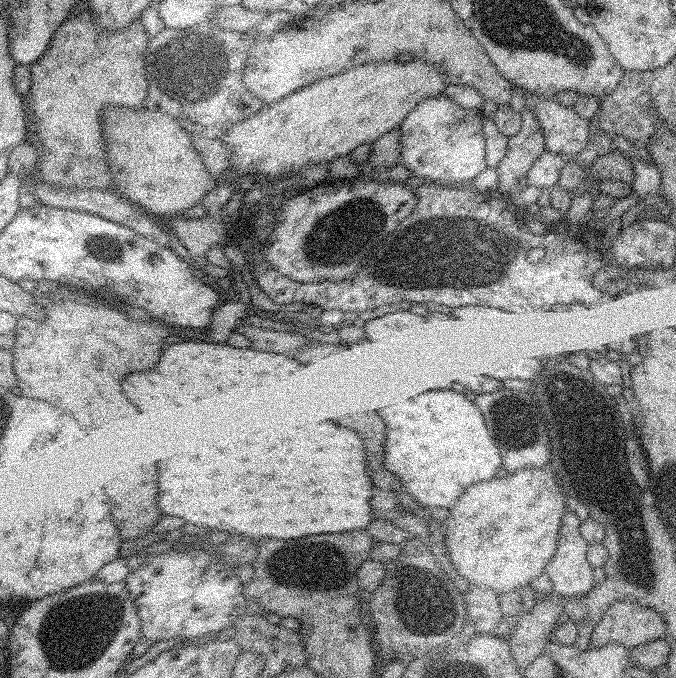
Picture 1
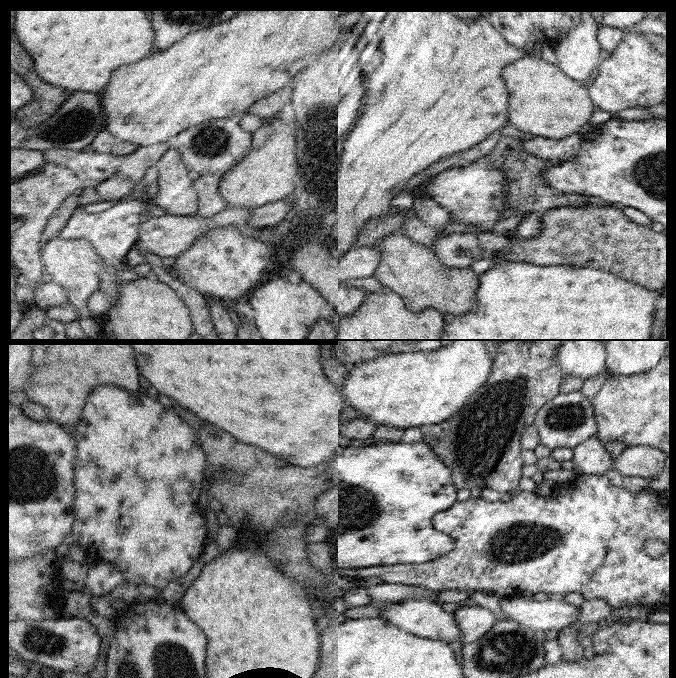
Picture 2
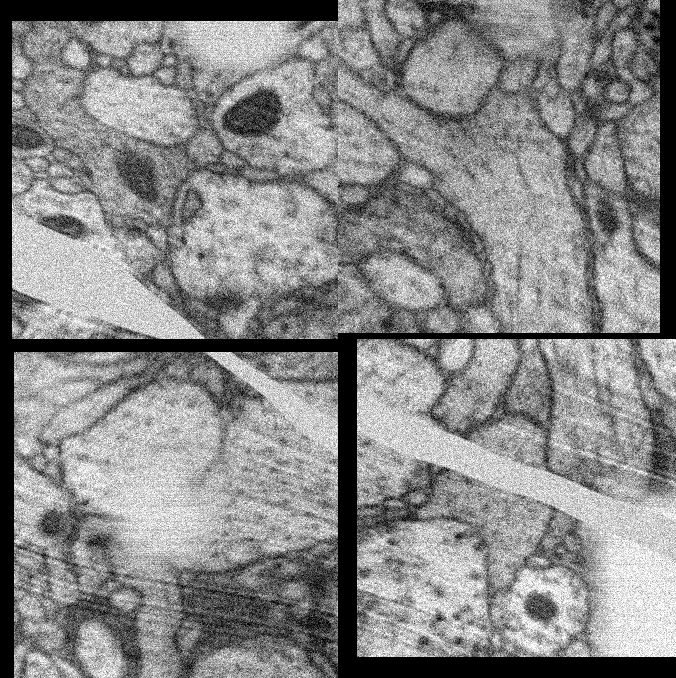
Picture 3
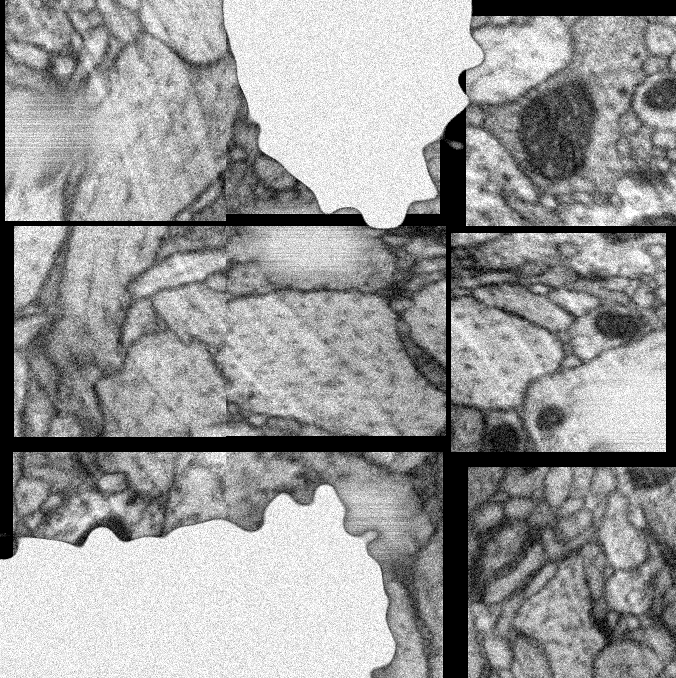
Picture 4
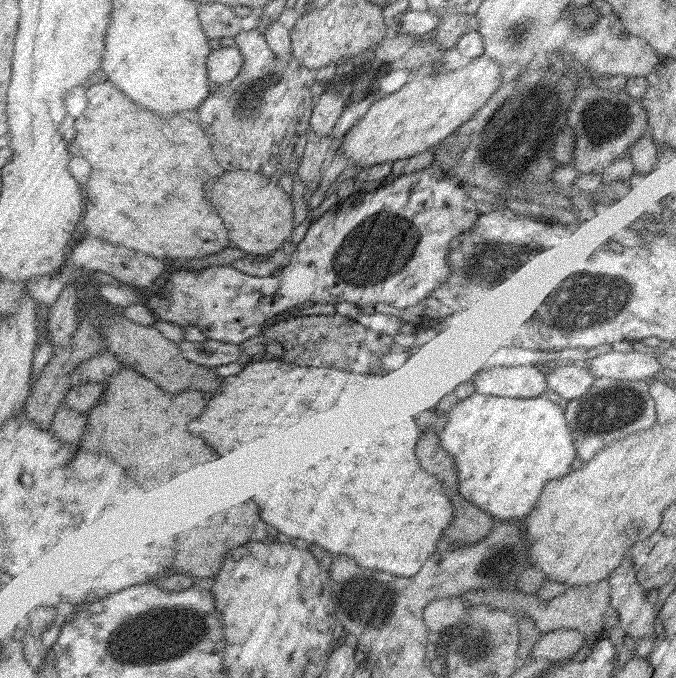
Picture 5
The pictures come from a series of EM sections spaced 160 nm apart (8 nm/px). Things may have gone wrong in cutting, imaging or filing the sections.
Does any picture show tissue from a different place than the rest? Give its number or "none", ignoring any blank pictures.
none

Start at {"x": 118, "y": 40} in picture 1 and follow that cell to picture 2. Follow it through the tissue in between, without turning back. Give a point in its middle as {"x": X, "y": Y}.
{"x": 440, "y": 88}

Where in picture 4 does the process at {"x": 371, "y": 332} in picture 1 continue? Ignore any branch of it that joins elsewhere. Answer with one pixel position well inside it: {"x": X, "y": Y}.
{"x": 514, "y": 298}

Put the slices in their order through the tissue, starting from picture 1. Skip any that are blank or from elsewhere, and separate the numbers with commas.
1, 5, 2, 4, 3

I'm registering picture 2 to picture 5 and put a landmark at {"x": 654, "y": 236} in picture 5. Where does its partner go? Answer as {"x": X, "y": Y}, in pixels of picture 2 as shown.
{"x": 570, "y": 497}

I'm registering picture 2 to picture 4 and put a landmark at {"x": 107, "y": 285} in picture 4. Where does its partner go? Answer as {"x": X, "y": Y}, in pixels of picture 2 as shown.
{"x": 341, "y": 253}

